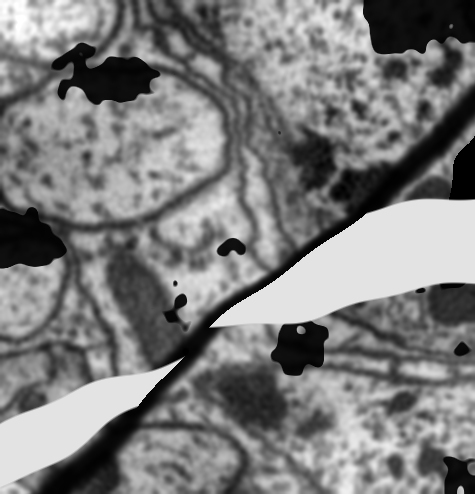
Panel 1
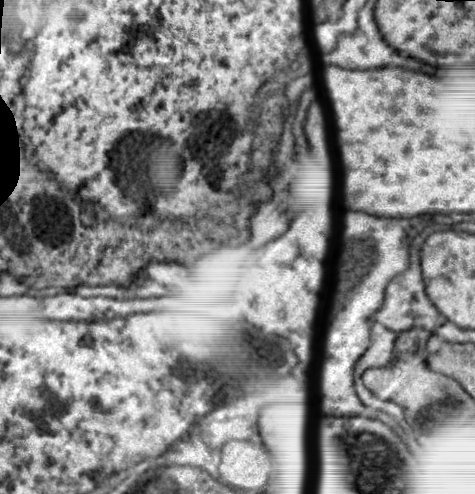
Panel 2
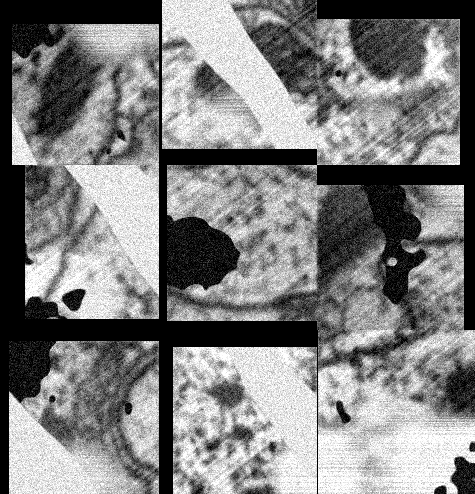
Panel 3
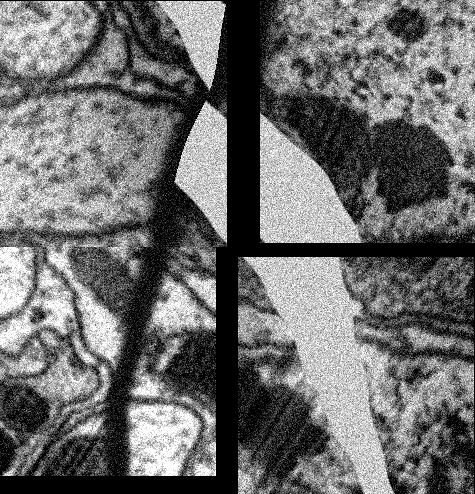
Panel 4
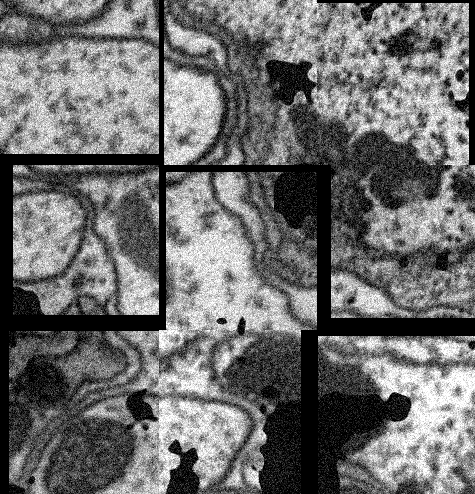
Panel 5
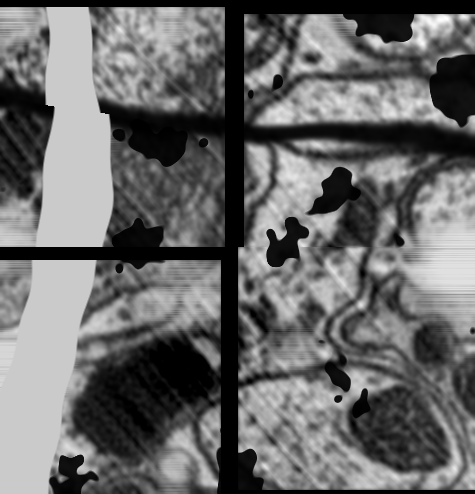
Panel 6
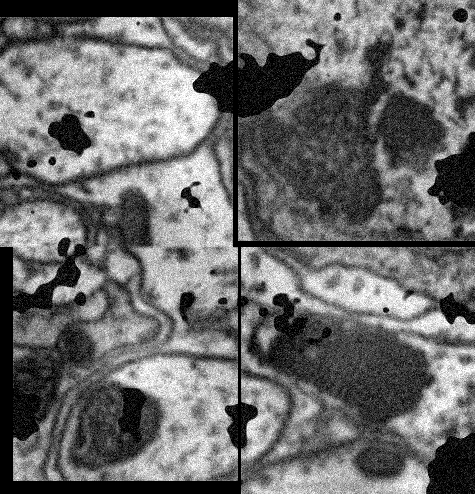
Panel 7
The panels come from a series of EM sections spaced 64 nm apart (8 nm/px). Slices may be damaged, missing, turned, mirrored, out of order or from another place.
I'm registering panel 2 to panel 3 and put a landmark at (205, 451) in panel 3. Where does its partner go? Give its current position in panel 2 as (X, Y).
(104, 80)

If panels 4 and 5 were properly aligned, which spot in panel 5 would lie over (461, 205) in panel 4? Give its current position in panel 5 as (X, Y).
(458, 210)

